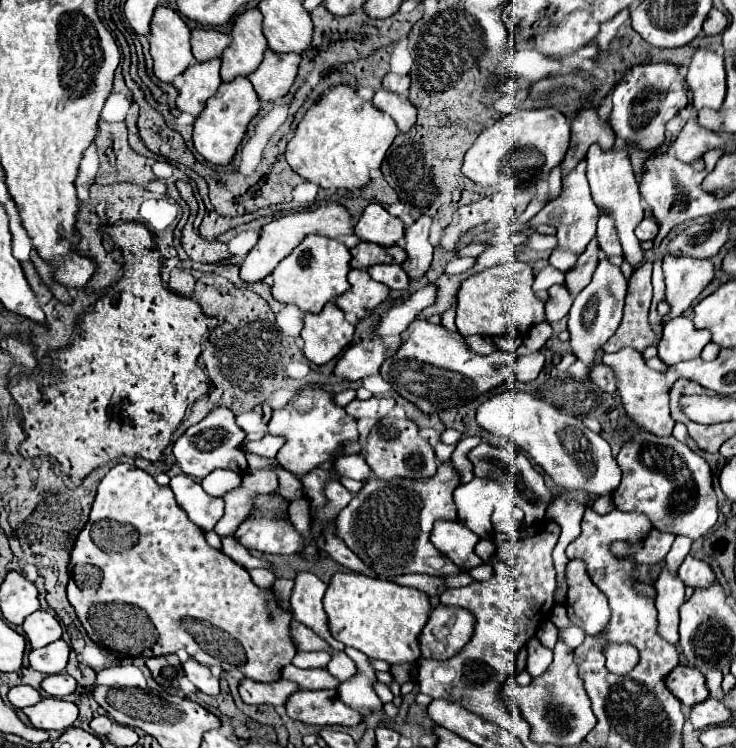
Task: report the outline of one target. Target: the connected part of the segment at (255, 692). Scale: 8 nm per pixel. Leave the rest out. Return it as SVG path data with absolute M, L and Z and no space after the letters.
M244 679L240 683L240 695L246 703L270 703L274 707L282 707L292 693L300 691L296 683L288 679L280 679L276 683L258 683L252 679Z

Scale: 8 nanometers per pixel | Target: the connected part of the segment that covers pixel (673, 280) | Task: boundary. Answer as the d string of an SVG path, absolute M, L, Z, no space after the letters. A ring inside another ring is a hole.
M664 259L662 269L666 281L666 301L672 307L664 321L682 315L714 277L712 261Z

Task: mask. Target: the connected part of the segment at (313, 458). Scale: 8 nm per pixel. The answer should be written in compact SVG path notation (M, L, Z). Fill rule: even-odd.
M302 389L282 409L274 411L268 431L272 435L284 435L286 445L276 455L278 461L292 473L308 473L318 463L332 461L344 441L358 439L356 419L350 417L344 407L334 403L334 393L324 389Z

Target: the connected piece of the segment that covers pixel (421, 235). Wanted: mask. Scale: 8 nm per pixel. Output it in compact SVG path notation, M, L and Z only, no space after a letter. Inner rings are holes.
M420 217L406 231L406 253L408 253L408 259L402 263L402 269L408 273L410 283L420 279L422 275L426 275L426 271L430 269L432 255L434 255L434 247L428 241L430 225L432 225L430 217Z

